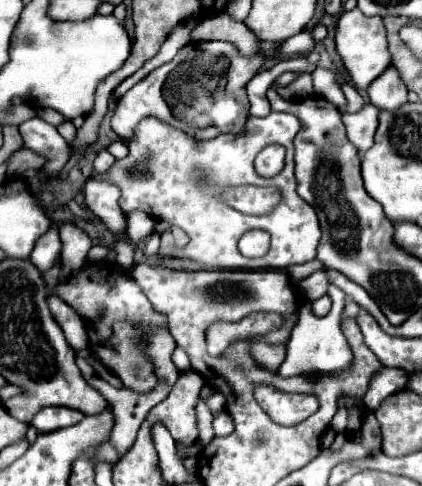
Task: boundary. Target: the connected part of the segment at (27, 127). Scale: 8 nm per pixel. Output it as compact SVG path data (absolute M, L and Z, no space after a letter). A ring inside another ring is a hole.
M33 117L19 125L19 133L27 149L33 149L47 157L47 173L55 175L69 161L67 141L57 129L39 117Z

